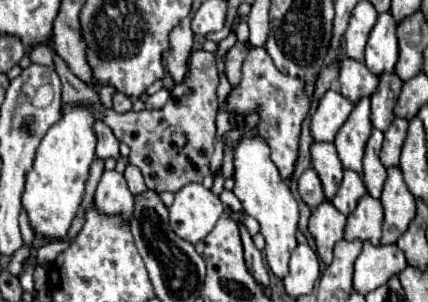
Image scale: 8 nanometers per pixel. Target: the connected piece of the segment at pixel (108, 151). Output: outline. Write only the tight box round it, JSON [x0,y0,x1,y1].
[93,122,121,160]

